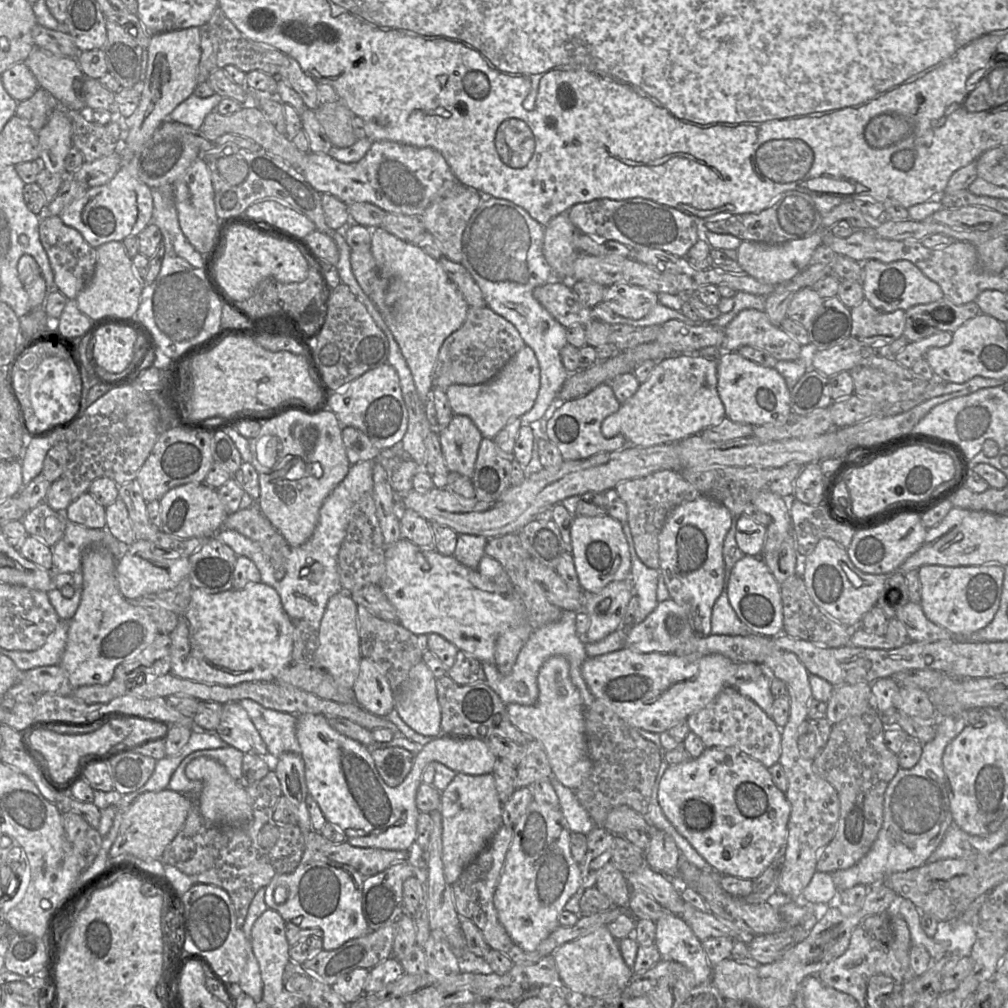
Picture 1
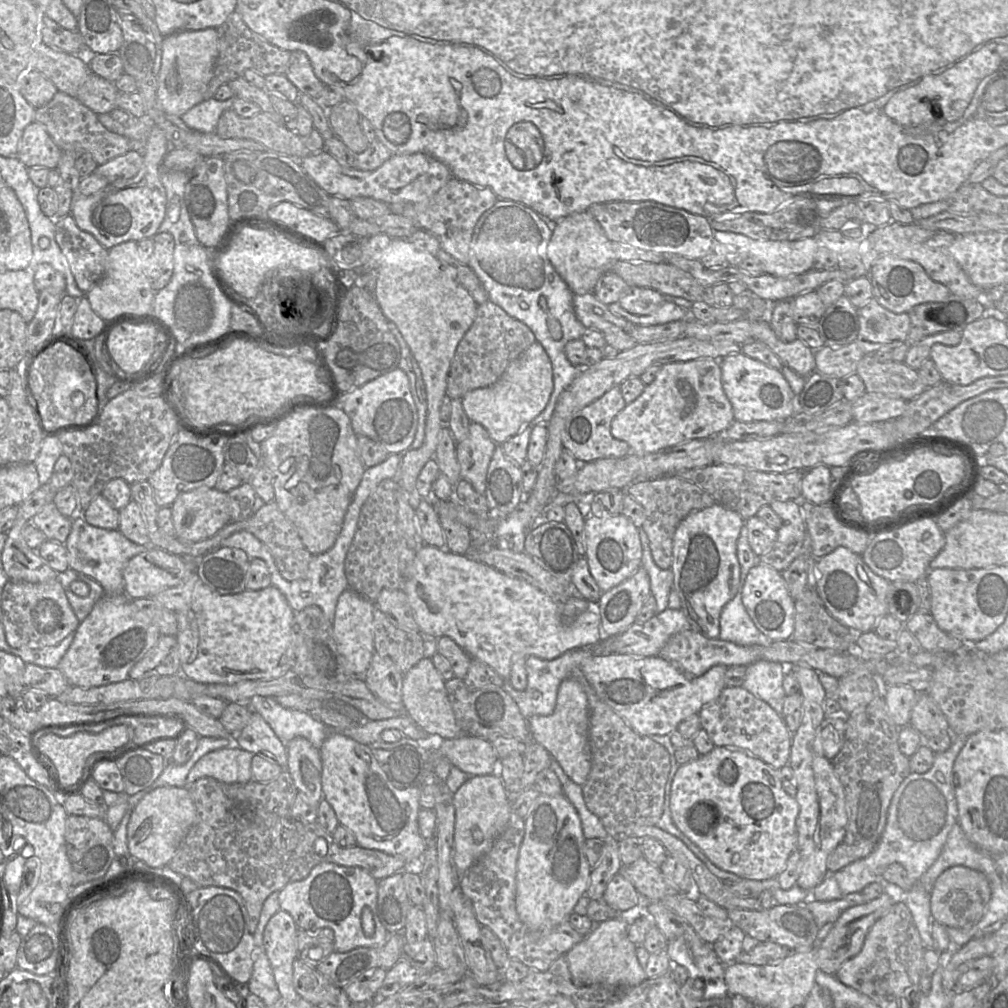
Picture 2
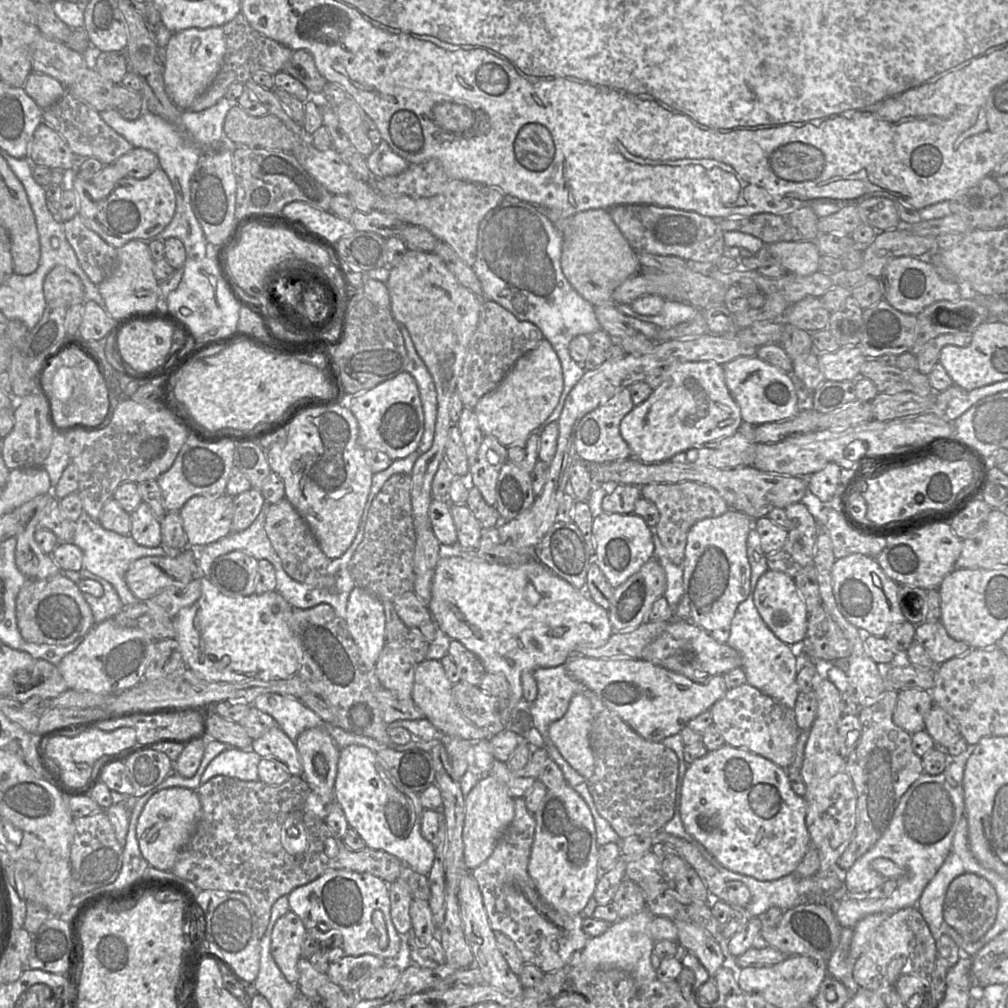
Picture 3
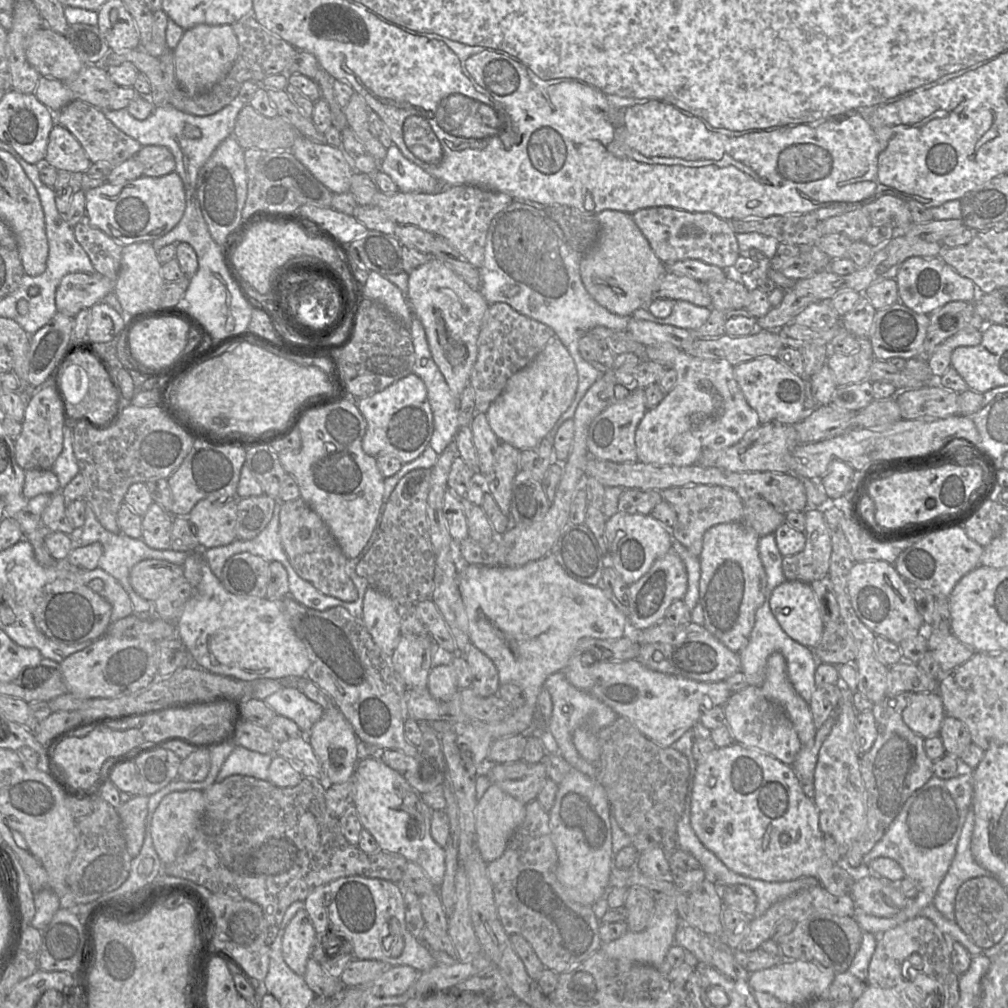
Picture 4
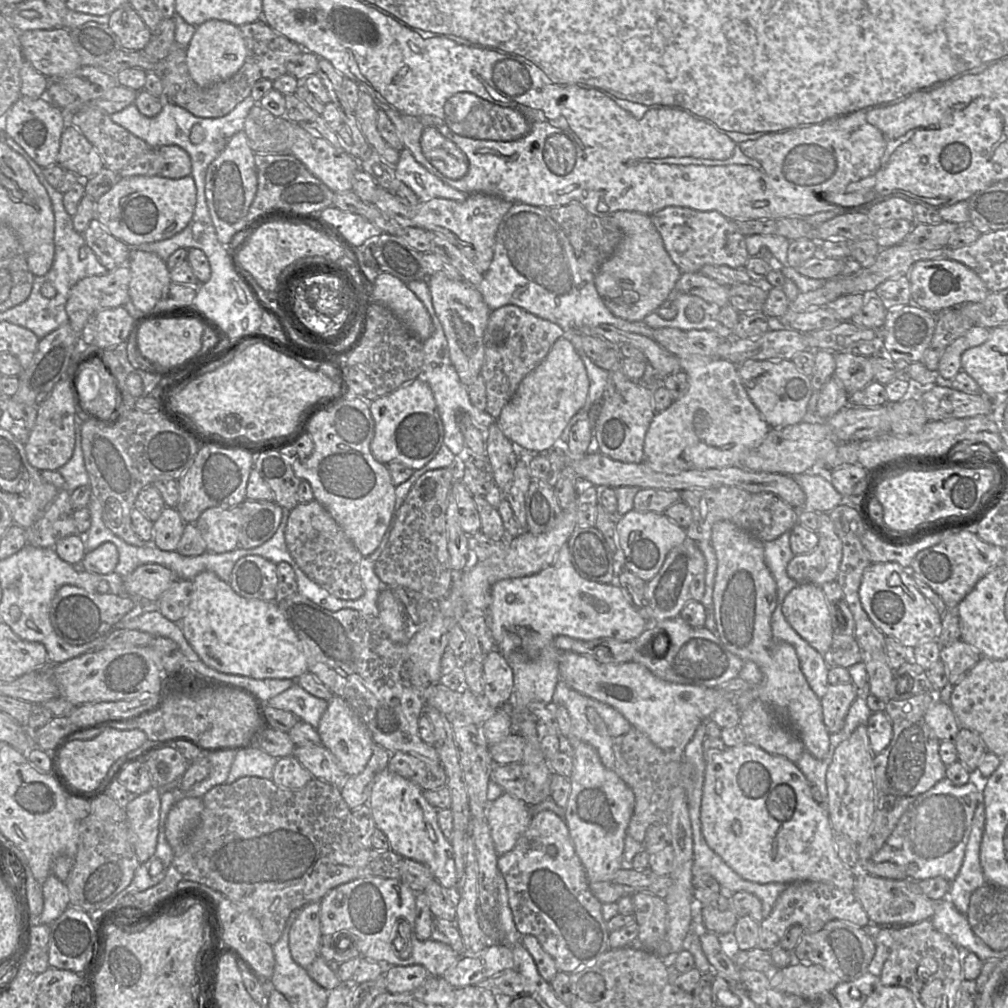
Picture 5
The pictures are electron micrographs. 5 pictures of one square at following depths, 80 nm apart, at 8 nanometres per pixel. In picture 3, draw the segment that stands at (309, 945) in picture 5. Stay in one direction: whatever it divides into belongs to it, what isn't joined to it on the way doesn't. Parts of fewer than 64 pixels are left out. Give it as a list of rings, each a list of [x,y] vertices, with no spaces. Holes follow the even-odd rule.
[[[292,911],[281,916],[272,929],[271,954],[286,980],[292,984],[298,983],[297,963],[305,933],[302,920]]]

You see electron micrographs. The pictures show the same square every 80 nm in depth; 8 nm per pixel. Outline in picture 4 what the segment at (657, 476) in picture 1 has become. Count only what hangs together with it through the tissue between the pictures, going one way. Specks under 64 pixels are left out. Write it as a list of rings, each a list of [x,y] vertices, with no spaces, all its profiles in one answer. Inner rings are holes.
[[[694,485],[672,487],[659,491],[663,501],[669,503],[677,514],[677,521],[670,528],[673,540],[697,557],[702,549],[703,534],[709,527],[721,523],[740,522],[742,519],[744,501],[729,488]]]

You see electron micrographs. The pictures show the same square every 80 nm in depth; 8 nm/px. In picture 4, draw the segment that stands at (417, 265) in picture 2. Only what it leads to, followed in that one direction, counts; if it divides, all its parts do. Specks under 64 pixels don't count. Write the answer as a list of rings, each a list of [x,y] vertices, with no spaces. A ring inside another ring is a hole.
[[[435,257],[408,273],[406,297],[415,317],[424,327],[433,361],[452,395],[459,398],[477,359],[478,335],[489,304],[479,290],[471,288]]]

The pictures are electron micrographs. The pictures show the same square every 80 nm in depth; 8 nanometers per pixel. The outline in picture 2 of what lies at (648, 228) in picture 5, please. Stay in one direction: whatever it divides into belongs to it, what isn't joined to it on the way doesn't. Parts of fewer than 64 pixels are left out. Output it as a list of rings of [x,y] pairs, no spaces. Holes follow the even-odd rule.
[[[586,210],[567,215],[553,225],[547,255],[559,276],[578,295],[592,293],[599,279],[609,273],[610,265],[617,261],[611,241]]]

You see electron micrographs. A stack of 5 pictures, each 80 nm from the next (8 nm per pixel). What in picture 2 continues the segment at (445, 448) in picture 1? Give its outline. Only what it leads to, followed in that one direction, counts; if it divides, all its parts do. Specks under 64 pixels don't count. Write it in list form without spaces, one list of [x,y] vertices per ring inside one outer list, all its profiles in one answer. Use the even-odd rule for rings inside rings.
[[[471,421],[467,438],[461,442],[456,442],[456,456],[460,464],[461,478],[467,480],[481,495],[485,493],[487,470],[497,445],[500,444],[496,444],[491,439],[484,427]]]

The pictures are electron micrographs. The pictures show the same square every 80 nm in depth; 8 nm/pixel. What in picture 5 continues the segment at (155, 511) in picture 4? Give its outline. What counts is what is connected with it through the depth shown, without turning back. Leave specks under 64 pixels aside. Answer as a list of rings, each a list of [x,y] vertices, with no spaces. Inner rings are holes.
[[[166,507],[153,522],[153,544],[162,551],[174,552],[183,534],[185,522],[176,509]]]

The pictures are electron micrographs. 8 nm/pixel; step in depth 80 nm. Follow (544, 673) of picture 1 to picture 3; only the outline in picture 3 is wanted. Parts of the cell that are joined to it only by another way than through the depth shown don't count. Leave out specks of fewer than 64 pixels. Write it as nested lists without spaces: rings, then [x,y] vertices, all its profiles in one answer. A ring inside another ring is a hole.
[[[577,694],[572,697],[567,712],[561,719],[551,723],[545,733],[539,730],[547,751],[549,743],[552,743],[570,766],[586,779],[589,779],[595,770],[595,758],[590,744],[593,720],[591,702],[584,695]]]

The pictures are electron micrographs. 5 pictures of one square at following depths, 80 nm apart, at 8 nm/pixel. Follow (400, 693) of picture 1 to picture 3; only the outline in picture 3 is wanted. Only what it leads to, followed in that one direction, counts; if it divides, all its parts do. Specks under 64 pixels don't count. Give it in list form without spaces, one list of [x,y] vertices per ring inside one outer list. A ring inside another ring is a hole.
[[[425,659],[416,668],[411,698],[446,739],[461,738],[469,741],[490,740],[494,735],[468,721],[461,713],[452,695],[453,684],[439,660]]]

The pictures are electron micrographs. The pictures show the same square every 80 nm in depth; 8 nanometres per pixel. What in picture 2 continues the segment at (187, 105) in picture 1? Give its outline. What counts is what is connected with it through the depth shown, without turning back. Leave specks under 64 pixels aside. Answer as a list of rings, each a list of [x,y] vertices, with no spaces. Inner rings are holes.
[[[214,97],[204,100],[180,116],[182,121],[191,129],[202,133],[214,133],[220,116],[230,109],[233,98],[225,101]]]

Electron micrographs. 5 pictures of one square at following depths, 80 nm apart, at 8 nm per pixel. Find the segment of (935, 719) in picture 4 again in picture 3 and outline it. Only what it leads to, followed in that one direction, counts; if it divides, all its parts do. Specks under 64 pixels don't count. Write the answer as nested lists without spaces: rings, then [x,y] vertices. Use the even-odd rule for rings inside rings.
[[[917,688],[898,691],[894,723],[913,734],[924,730],[924,718],[935,704],[931,692]]]

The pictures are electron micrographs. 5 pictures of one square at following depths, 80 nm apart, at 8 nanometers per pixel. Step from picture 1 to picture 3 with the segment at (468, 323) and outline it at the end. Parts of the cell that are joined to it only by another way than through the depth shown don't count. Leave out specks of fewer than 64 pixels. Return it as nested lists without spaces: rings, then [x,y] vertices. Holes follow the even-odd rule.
[[[483,299],[479,322],[471,337],[462,371],[457,380],[457,393],[473,409],[485,394],[495,389],[516,361],[544,339],[535,324],[518,319],[498,303]]]

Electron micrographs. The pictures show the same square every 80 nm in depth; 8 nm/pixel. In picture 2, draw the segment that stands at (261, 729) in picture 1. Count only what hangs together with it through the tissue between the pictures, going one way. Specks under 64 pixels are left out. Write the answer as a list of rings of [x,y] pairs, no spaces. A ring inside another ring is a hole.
[[[254,696],[246,704],[264,719],[285,745],[297,737],[303,737],[319,748],[335,732],[309,713],[281,706],[274,697]]]

